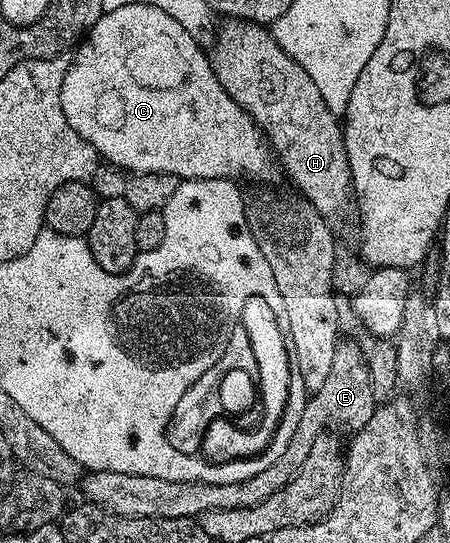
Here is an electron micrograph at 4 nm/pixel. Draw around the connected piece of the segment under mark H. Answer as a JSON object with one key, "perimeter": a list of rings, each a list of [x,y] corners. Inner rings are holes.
{"perimeter":[[[228,18],[224,25],[217,27],[214,32],[214,49],[210,59],[212,69],[222,82],[222,90],[250,114],[250,118],[264,133],[275,159],[284,163],[290,179],[296,183],[296,188],[303,199],[308,200],[330,226],[335,234],[342,232],[355,233],[358,228],[358,205],[352,190],[352,175],[350,162],[346,158],[346,146],[341,121],[331,112],[323,101],[313,78],[299,65],[272,36],[271,31],[263,24],[254,24],[250,20]]]}

